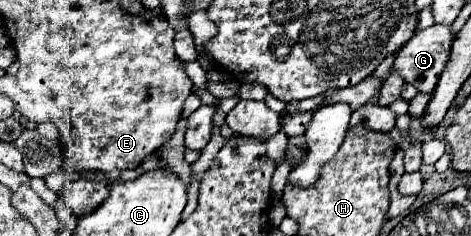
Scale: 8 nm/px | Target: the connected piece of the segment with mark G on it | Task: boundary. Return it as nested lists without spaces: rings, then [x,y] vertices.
[[[434,24],[426,30],[418,30],[414,34],[414,38],[396,54],[394,58],[394,70],[400,70],[402,78],[416,86],[418,92],[424,92],[424,94],[432,94],[436,84],[438,84],[438,78],[440,74],[444,72],[448,60],[450,60],[450,50],[452,50],[452,42],[454,42],[454,34],[450,30],[450,26],[440,26],[440,24]]]

